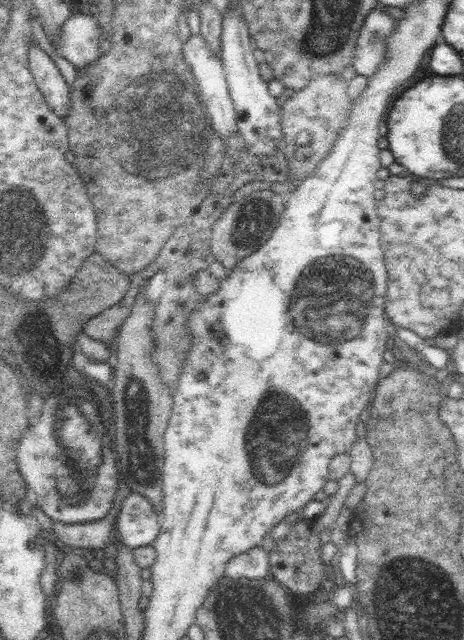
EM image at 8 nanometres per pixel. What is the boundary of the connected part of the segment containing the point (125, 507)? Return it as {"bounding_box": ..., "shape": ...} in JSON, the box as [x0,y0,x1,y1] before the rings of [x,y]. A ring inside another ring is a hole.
{"bounding_box":[116,491,160,549],"shape":[[[135,491],[122,501],[116,523],[124,544],[134,549],[152,545],[160,533],[160,517],[154,512],[154,506]]]}

